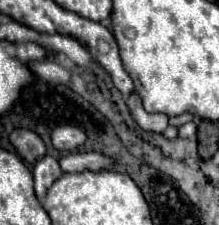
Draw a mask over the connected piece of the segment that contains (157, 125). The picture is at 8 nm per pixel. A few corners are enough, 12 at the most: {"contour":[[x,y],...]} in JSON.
{"contour":[[129,95],[133,119],[145,131],[163,133],[167,115],[147,113],[139,95]]}

